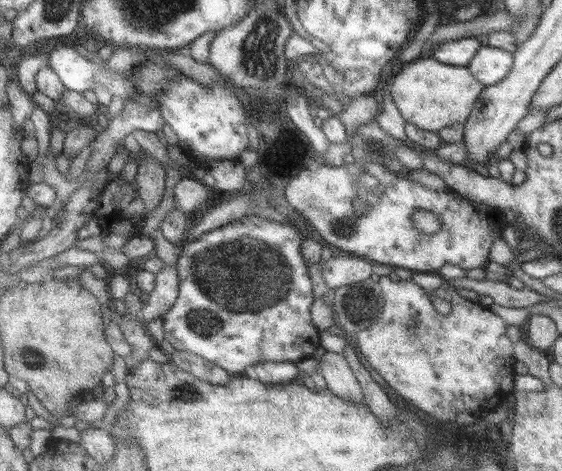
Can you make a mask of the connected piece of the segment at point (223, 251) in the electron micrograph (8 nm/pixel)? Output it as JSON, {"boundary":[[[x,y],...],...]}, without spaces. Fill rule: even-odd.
{"boundary":[[[252,214],[245,219],[234,221],[215,231],[204,233],[198,240],[187,242],[180,251],[178,264],[180,278],[182,279],[181,293],[175,307],[169,310],[169,313],[164,317],[165,338],[176,350],[201,355],[227,369],[235,376],[245,375],[251,365],[257,365],[263,361],[298,363],[303,359],[312,358],[313,352],[320,346],[321,332],[311,321],[311,303],[313,303],[315,295],[313,295],[313,285],[311,285],[311,279],[309,279],[307,265],[301,257],[301,240],[301,231],[292,221],[279,222],[259,214]]]}

